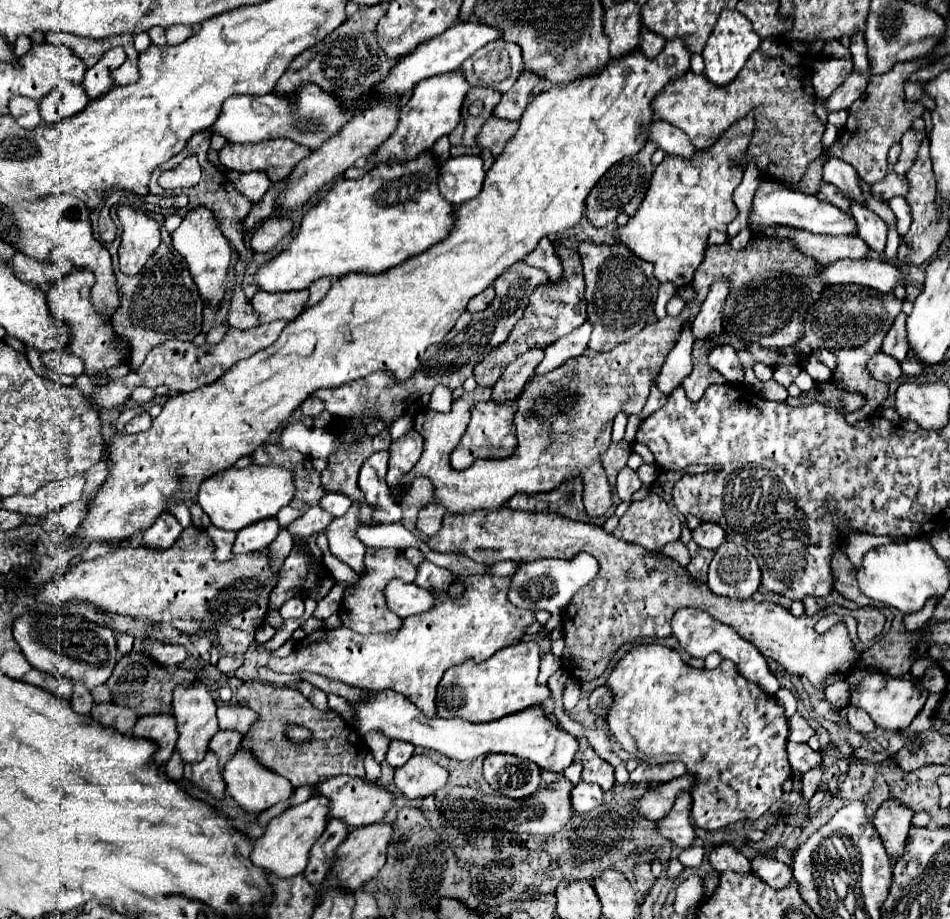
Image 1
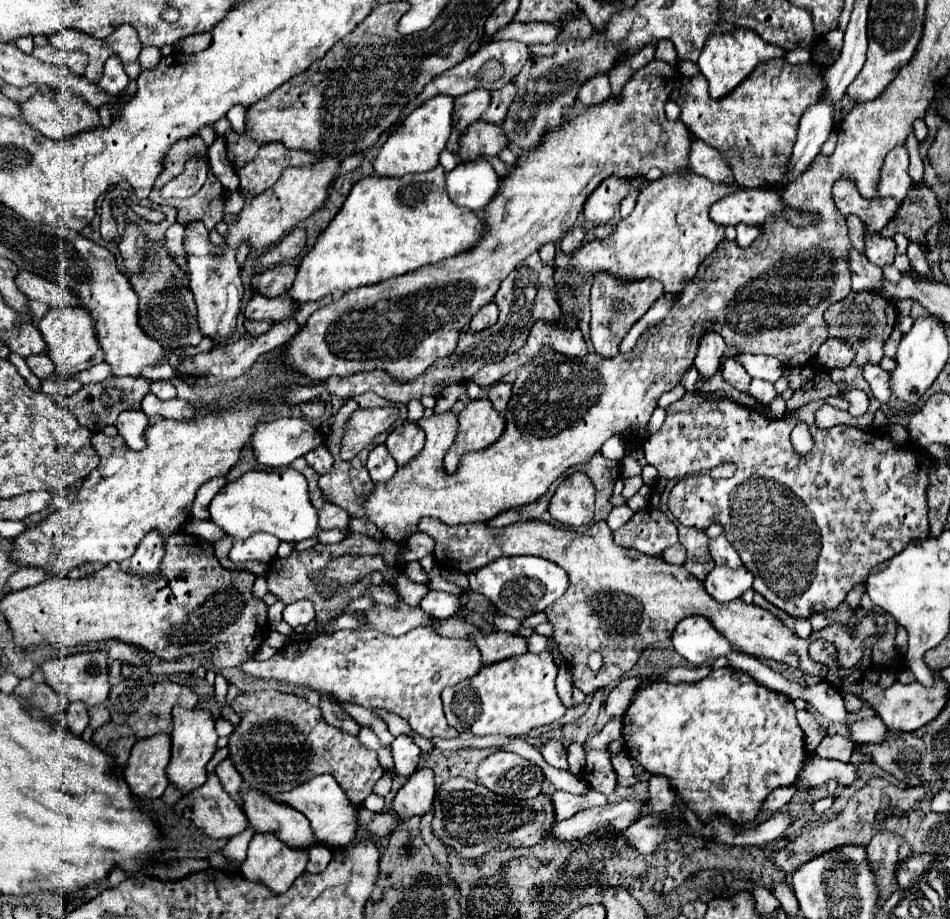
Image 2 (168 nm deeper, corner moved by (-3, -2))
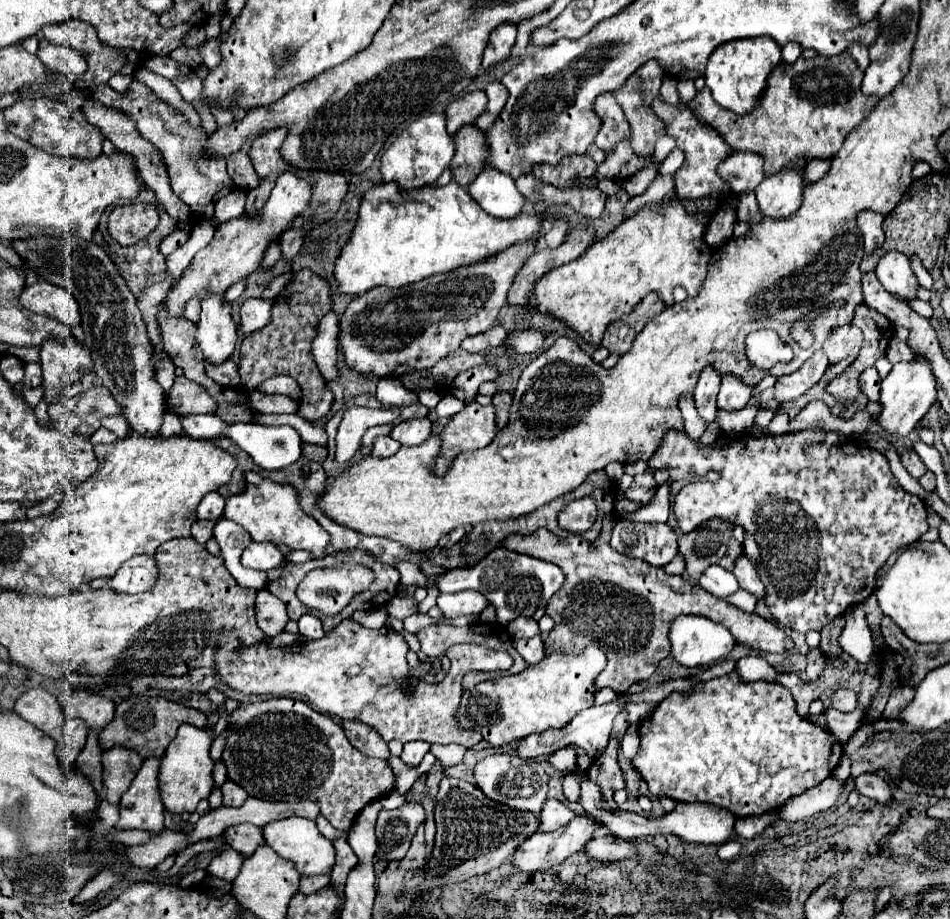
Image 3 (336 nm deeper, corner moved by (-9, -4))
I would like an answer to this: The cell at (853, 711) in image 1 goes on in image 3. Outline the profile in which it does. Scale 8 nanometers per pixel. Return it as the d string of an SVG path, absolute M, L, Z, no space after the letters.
M835 689L831 695L829 695L829 701L831 701L831 707L839 709L839 711L851 711L853 705L857 703L857 697L853 691L849 689Z

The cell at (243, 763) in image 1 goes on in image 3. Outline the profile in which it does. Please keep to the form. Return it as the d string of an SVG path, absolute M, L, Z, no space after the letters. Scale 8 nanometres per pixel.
M289 817L289 819L273 821L263 829L263 835L265 835L267 845L279 857L291 861L295 865L295 869L299 871L299 875L303 875L303 877L323 875L323 873L329 873L333 869L333 863L335 863L333 843L319 833L315 821L307 821L307 819L301 819L301 817Z

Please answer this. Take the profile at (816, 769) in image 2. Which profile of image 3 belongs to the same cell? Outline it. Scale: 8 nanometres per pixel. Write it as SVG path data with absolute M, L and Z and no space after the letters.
M875 773L873 775L859 775L855 779L855 789L861 795L865 795L865 797L881 803L881 805L889 805L893 801L889 785L883 781L883 777L879 777Z

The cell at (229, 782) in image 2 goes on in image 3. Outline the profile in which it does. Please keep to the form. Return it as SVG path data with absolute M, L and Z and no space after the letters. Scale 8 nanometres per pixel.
M227 781L221 787L221 791L223 791L223 805L225 807L241 807L247 799L245 791L241 787L237 787L237 783L233 783L233 781Z

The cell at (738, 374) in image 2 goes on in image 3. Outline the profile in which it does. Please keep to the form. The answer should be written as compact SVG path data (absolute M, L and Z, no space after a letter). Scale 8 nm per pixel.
M729 375L721 383L721 391L717 397L717 409L737 411L747 405L751 399L753 387L745 387L745 383L737 383L737 379L729 379Z

